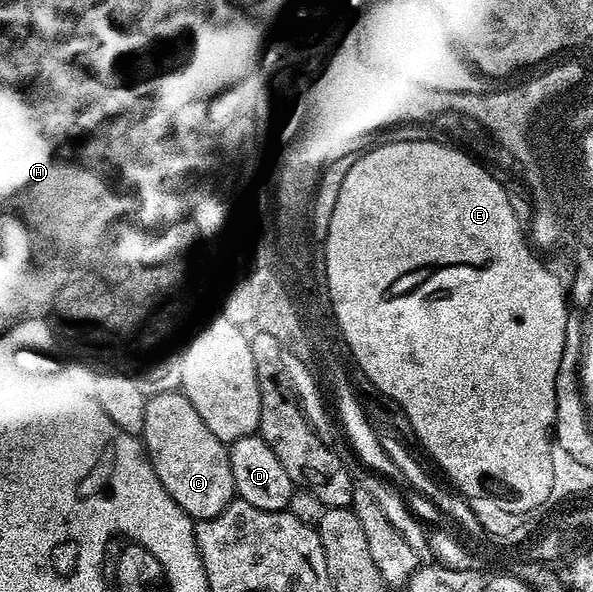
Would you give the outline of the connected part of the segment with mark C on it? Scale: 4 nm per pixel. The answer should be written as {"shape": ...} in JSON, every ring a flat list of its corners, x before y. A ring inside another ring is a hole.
{"shape":[[181,392,165,393,147,400,144,427,140,437,160,483,166,488,170,498,192,519,210,521,213,517,219,517,228,508,231,501,235,500,229,448,220,439,216,439,216,435,212,435,212,431,208,431,204,419,200,419,200,415,196,411,196,407,192,407,192,403]]}

